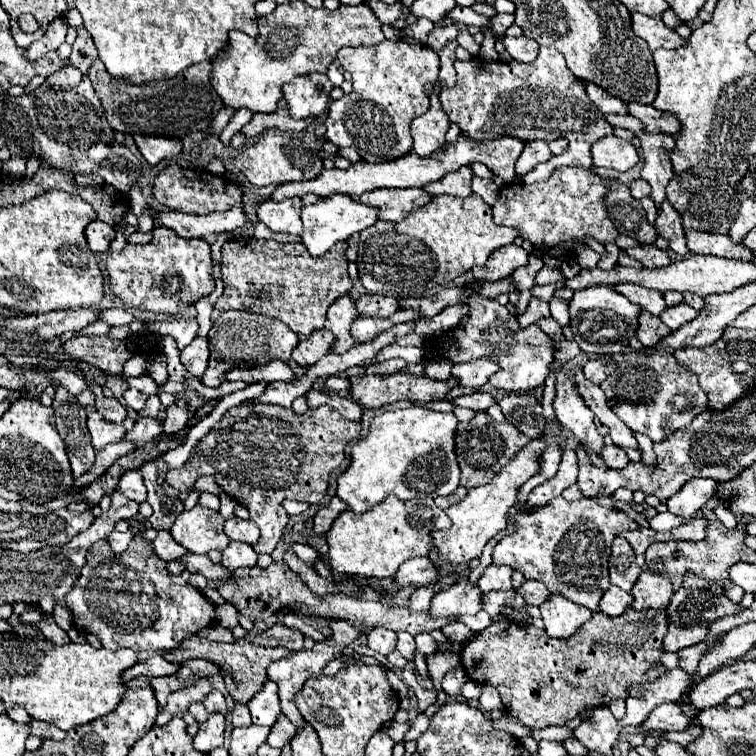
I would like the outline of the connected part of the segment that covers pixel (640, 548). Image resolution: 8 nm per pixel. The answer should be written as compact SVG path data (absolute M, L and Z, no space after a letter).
M638 528L638 530L632 530L632 532L620 534L622 538L626 538L626 540L630 542L632 550L636 552L636 558L638 558L638 564L640 564L640 566L644 566L644 552L646 552L648 544L654 542L654 538L648 538L646 534L654 534L654 532L652 532L650 528L648 528L648 530L646 530L646 528Z

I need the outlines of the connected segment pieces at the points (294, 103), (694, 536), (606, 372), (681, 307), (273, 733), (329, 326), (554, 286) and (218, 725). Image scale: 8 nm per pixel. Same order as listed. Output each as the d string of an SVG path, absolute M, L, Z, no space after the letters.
M304 74L296 76L292 82L284 86L284 98L288 100L288 108L292 118L308 118L320 116L328 108L332 92L332 82L326 74Z
M696 516L694 522L690 524L684 524L668 534L656 534L656 540L698 540L698 538L704 538L704 518L702 516Z
M604 356L602 360L590 360L583 367L583 372L588 380L600 384L605 380L616 368L616 363L612 356Z
M678 304L678 306L670 306L660 314L660 320L670 328L670 330L678 330L680 326L684 326L686 322L692 322L698 316L698 312L694 308L690 308L688 304Z
M280 714L268 734L268 744L274 748L282 748L284 744L288 744L292 740L294 734L296 734L296 728L292 726L292 722L284 714Z
M344 294L340 296L330 308L328 308L328 318L326 318L326 330L330 330L336 336L336 346L332 352L336 354L344 354L350 348L354 348L358 342L354 340L354 336L350 334L350 324L352 320L356 320L360 314L356 312L354 300Z
M560 280L560 282L550 283L544 286L535 286L532 289L533 296L544 301L550 301L552 299L552 296L554 295L555 290L564 288L564 286L562 286L562 282L564 282L564 280Z
M210 714L206 722L200 724L198 734L194 736L194 748L200 752L210 752L224 744L224 714Z

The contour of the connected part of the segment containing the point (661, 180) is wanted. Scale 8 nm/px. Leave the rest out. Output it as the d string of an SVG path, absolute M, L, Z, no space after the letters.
M638 132L636 136L642 142L642 158L644 158L640 178L644 178L652 186L650 198L656 202L656 208L660 210L662 202L666 200L666 186L674 176L672 164L668 160L668 150L672 148L672 136L664 132L656 136Z

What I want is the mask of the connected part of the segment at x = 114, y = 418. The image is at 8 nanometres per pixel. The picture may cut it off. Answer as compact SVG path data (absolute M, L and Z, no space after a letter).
M91 384L89 389L96 396L94 406L104 416L104 420L108 420L108 422L122 422L126 418L126 408L116 398L106 398L100 386Z

